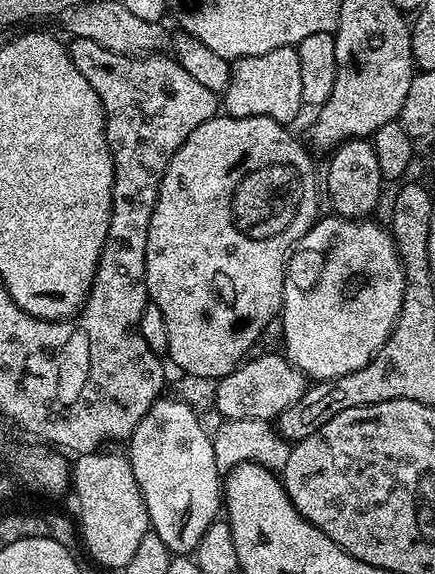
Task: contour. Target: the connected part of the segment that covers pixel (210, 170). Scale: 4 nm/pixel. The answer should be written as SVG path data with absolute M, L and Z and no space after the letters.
M219 115L200 123L188 139L172 155L160 183L158 202L148 223L148 243L146 244L146 292L149 300L160 307L164 315L164 327L168 327L168 357L183 368L190 377L227 377L233 369L242 364L244 358L255 348L258 336L272 318L282 312L282 292L286 278L286 262L299 239L319 220L318 193L320 197L320 177L314 174L314 161L310 153L289 133L287 126L267 117L231 117Z

